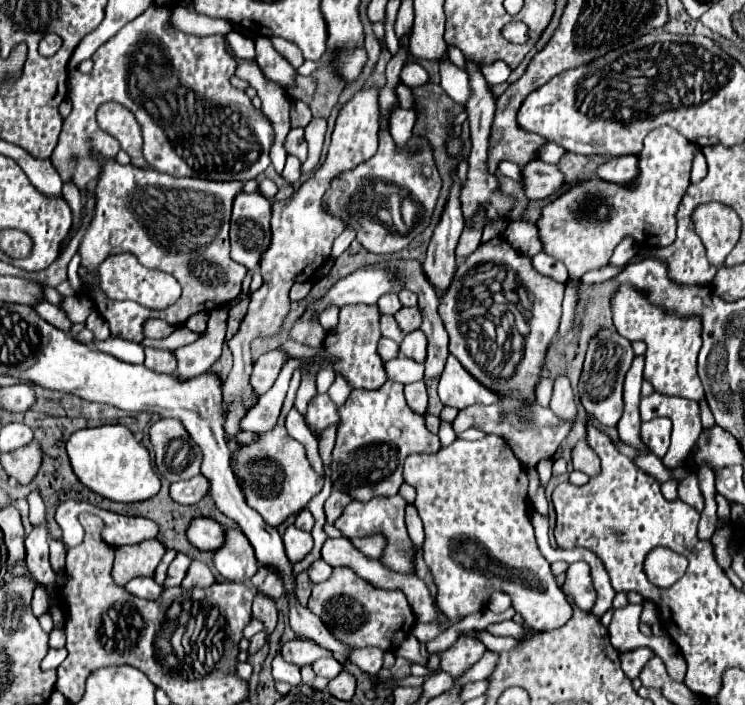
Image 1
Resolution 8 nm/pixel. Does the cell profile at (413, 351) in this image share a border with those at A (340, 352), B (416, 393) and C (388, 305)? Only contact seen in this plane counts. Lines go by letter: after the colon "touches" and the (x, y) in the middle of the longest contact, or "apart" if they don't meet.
A: apart
B: apart
C: apart

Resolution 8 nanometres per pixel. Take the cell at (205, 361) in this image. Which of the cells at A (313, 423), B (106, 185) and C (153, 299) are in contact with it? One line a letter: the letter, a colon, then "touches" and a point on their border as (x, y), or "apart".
A: apart
B: touches (216, 308)
C: apart

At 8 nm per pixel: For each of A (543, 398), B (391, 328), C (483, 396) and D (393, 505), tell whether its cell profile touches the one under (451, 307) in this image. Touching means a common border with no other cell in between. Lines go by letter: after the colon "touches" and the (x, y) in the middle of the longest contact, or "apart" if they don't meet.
A: touches (535, 386)
B: apart
C: touches (473, 375)
D: apart

